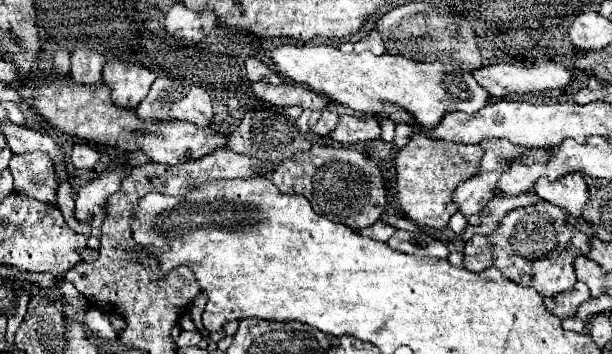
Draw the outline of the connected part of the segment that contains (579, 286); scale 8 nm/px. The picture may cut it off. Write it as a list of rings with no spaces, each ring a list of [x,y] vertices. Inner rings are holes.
[[[577,282],[571,290],[557,294],[553,298],[545,298],[545,306],[549,308],[549,312],[553,312],[559,318],[569,318],[573,316],[573,312],[577,310],[577,306],[585,300],[589,300],[589,288],[585,288],[583,282]]]

